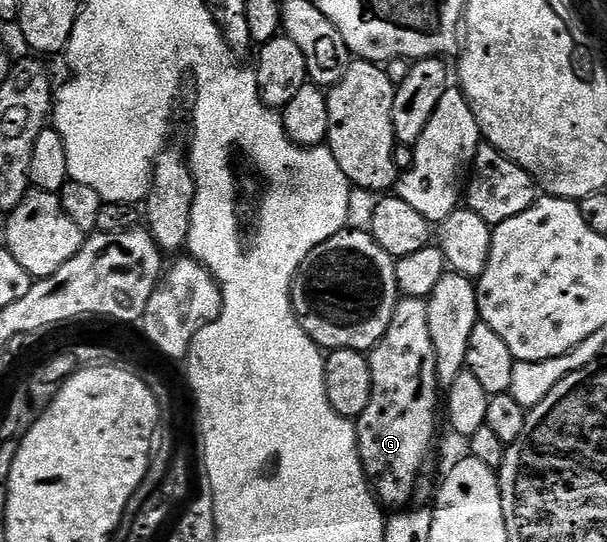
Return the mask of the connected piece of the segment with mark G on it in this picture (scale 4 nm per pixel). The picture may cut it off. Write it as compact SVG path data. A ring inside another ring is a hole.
M402 297L397 303L397 311L379 344L368 355L371 368L373 391L371 404L356 419L357 451L369 478L378 502L382 507L405 508L410 505L413 493L421 482L421 473L433 458L437 446L437 410L439 414L439 383L435 348L431 344L431 332L427 324L427 302L423 298Z

